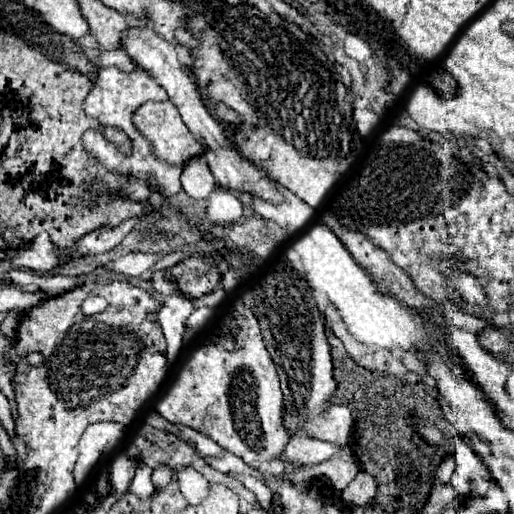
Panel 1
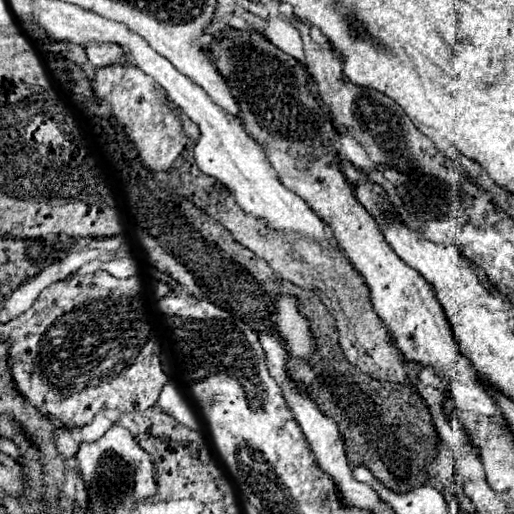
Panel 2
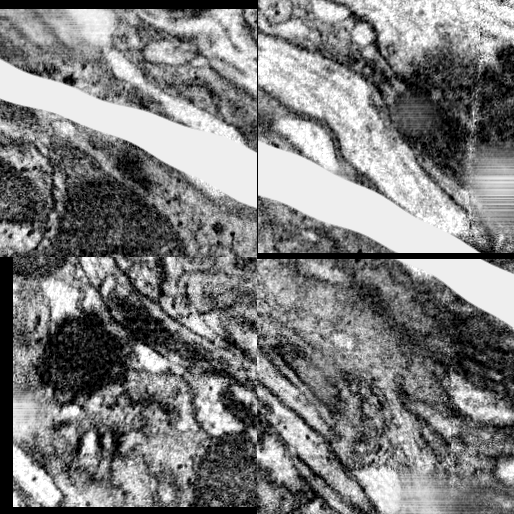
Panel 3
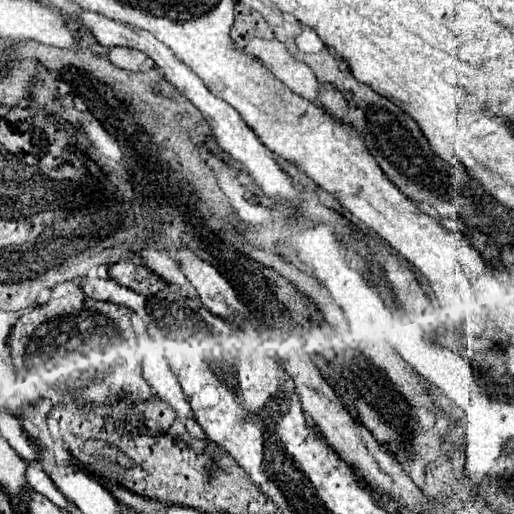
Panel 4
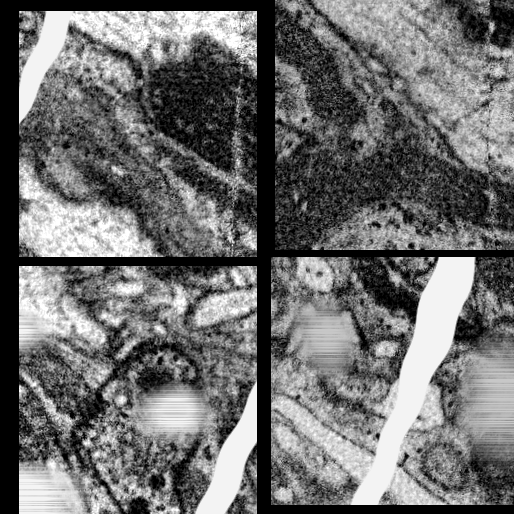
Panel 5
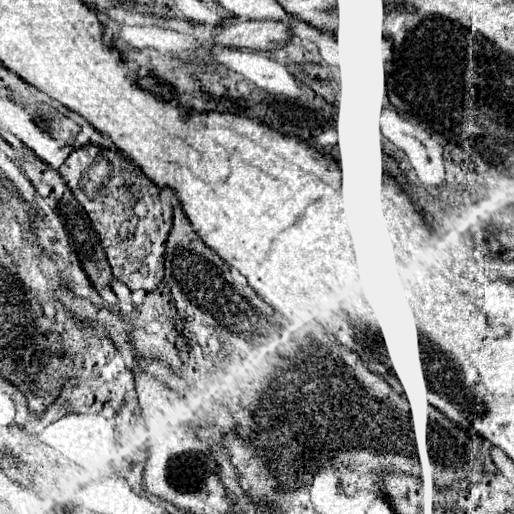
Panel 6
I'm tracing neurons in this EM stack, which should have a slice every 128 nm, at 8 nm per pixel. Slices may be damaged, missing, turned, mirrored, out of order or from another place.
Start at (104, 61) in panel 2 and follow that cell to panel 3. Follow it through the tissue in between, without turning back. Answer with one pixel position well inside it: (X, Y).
(171, 52)

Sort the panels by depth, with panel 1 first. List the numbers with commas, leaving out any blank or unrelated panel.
1, 2, 4, 3, 5, 6

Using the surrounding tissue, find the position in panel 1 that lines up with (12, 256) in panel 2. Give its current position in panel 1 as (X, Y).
(5, 271)

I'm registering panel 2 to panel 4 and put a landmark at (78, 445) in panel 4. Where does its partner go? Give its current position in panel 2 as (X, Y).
(87, 439)

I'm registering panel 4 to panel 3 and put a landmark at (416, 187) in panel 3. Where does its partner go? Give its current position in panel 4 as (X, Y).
(401, 208)

